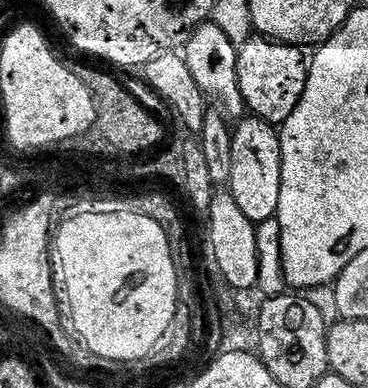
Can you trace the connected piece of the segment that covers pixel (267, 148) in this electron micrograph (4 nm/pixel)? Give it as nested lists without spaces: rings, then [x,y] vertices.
[[[251,120],[235,128],[232,137],[233,170],[230,192],[251,222],[260,223],[276,216],[280,195],[280,139],[277,131],[263,120]]]

